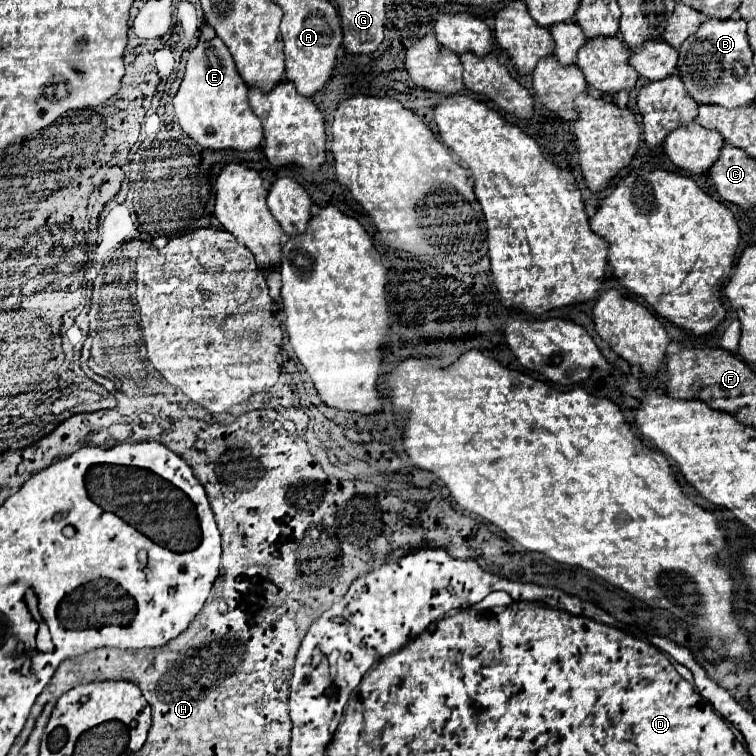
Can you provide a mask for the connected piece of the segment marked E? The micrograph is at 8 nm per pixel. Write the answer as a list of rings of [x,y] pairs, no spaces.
[[[220,37],[198,43],[190,51],[184,79],[174,97],[174,109],[184,133],[206,149],[248,151],[262,141],[262,123],[248,103],[248,87],[236,71],[230,49],[226,49]]]

